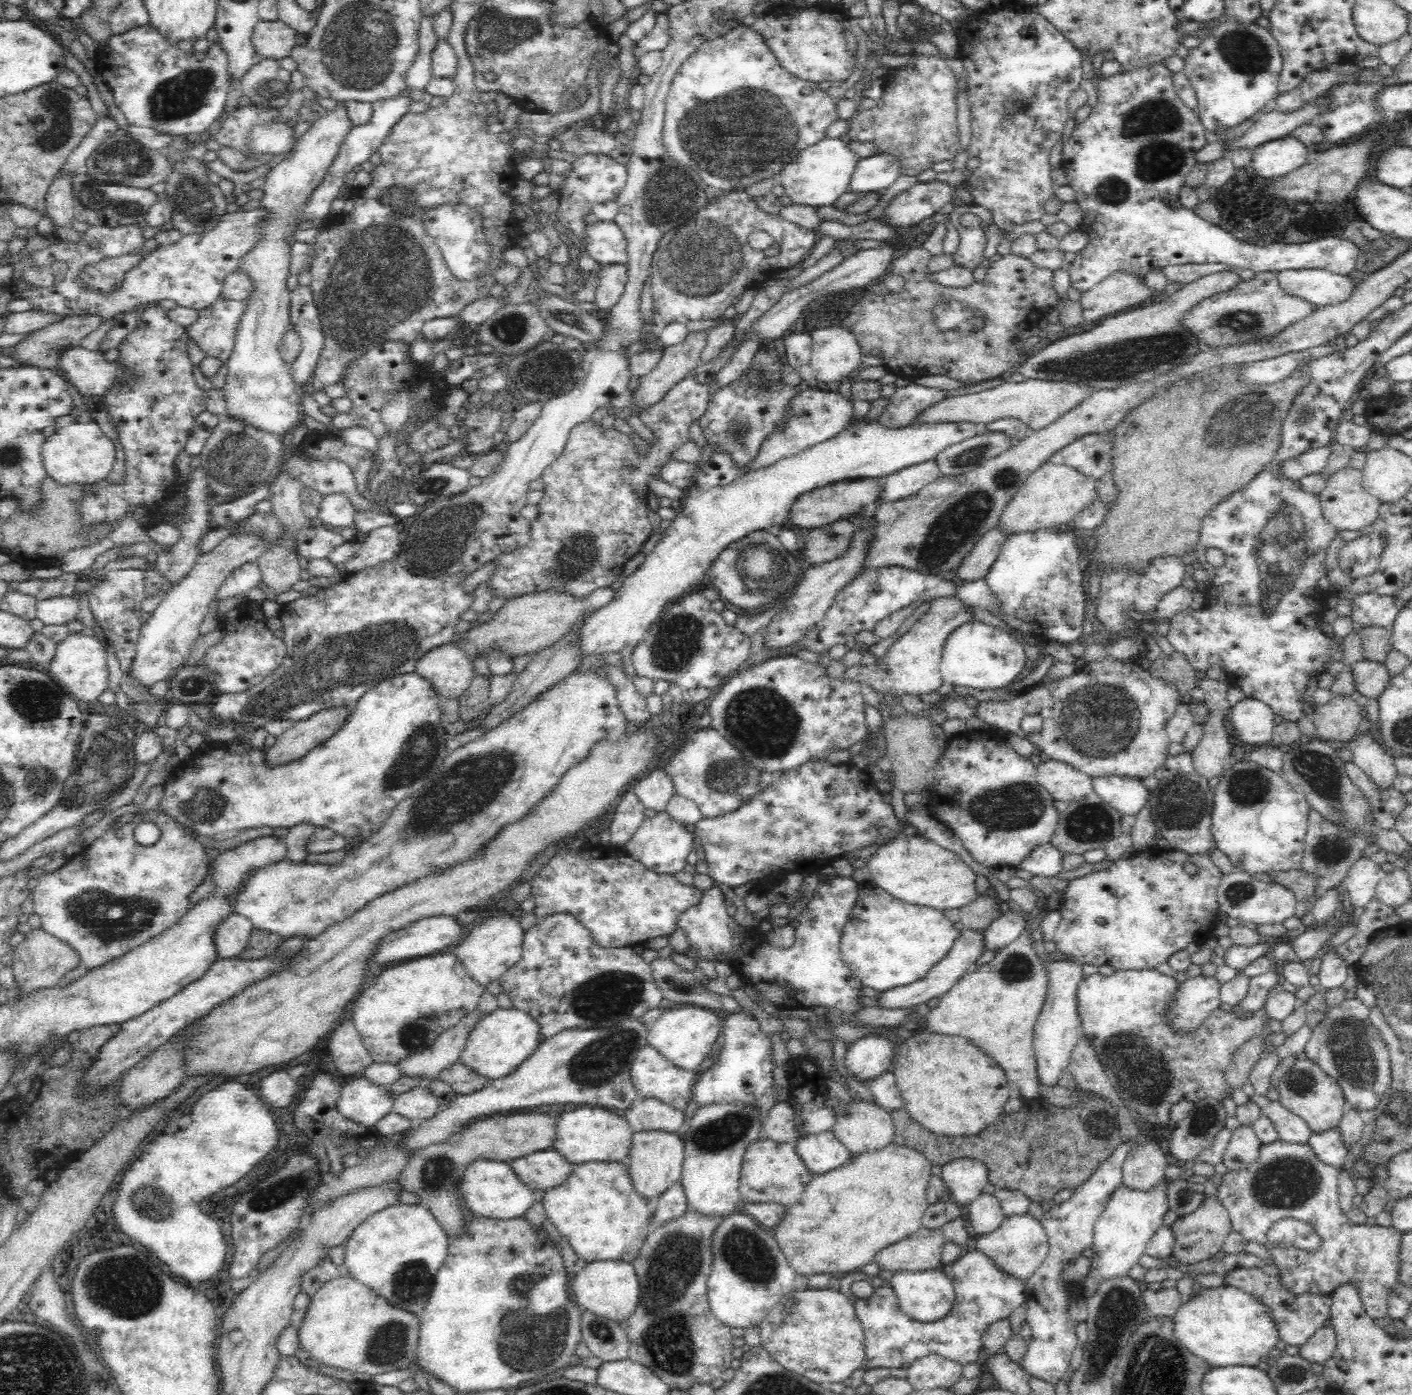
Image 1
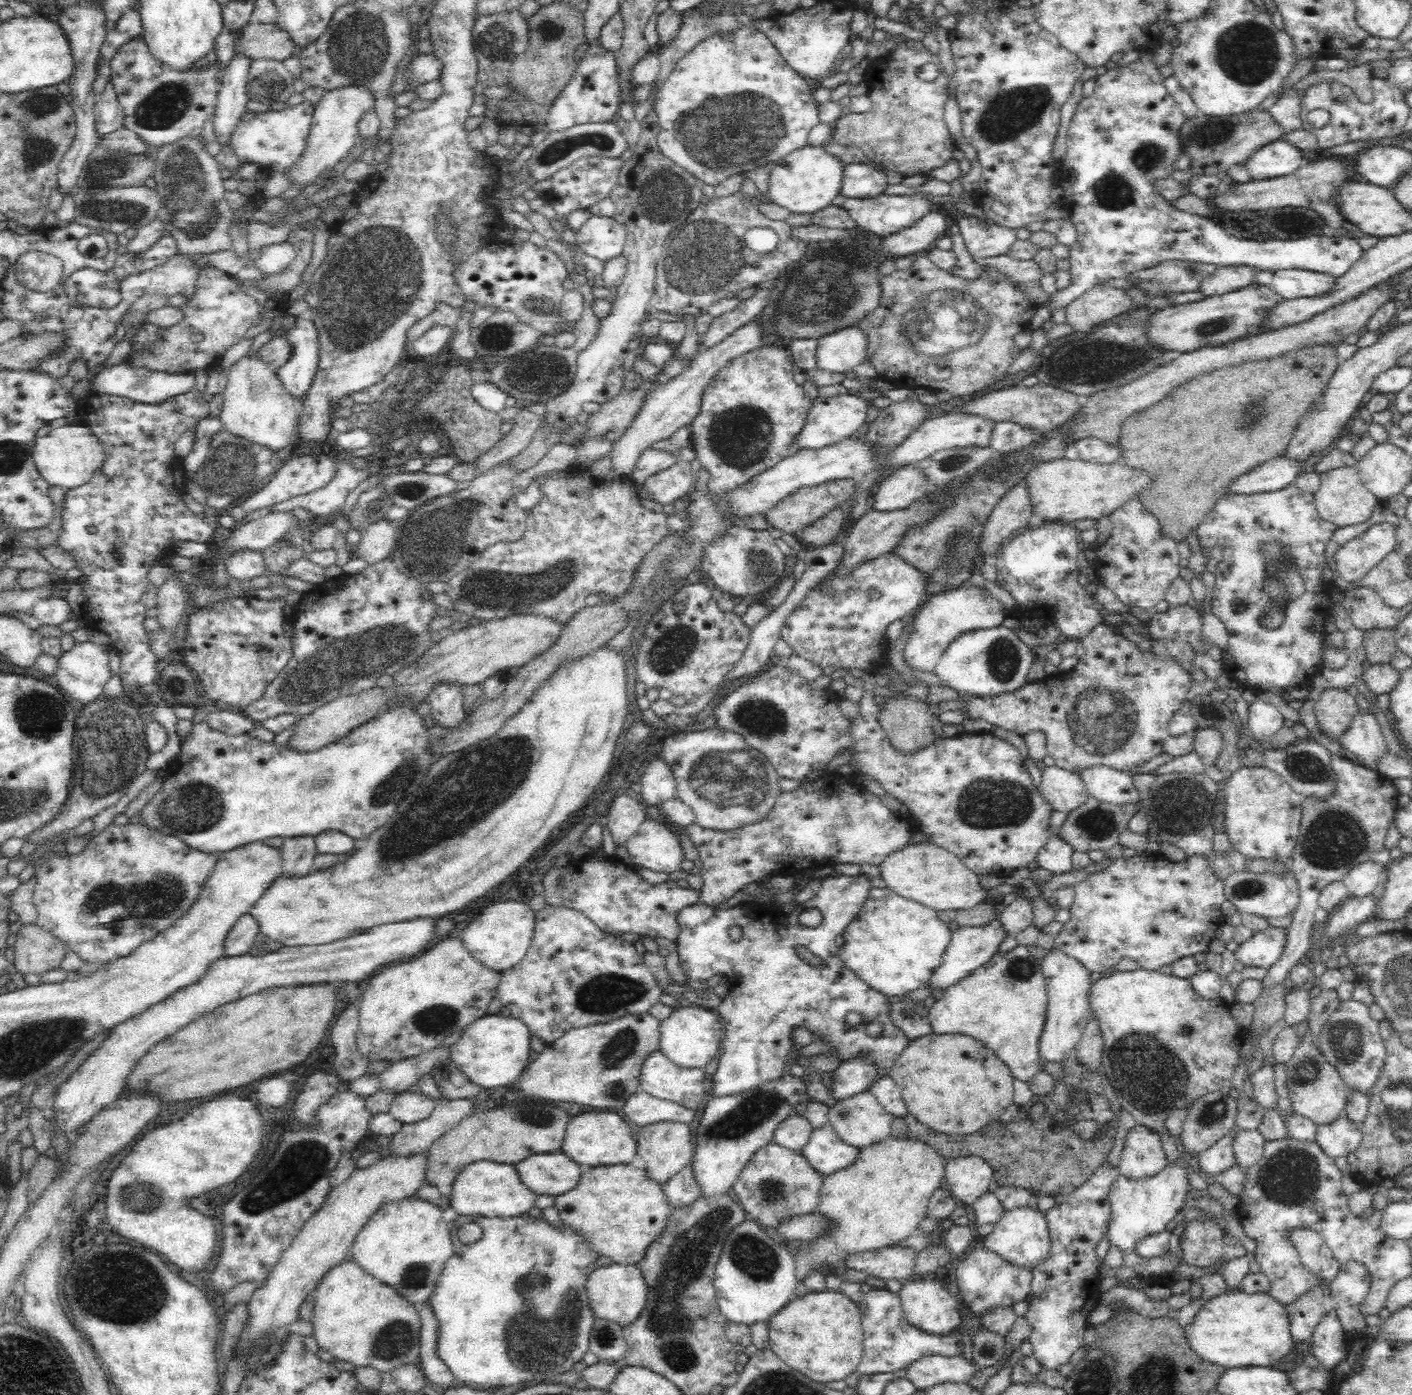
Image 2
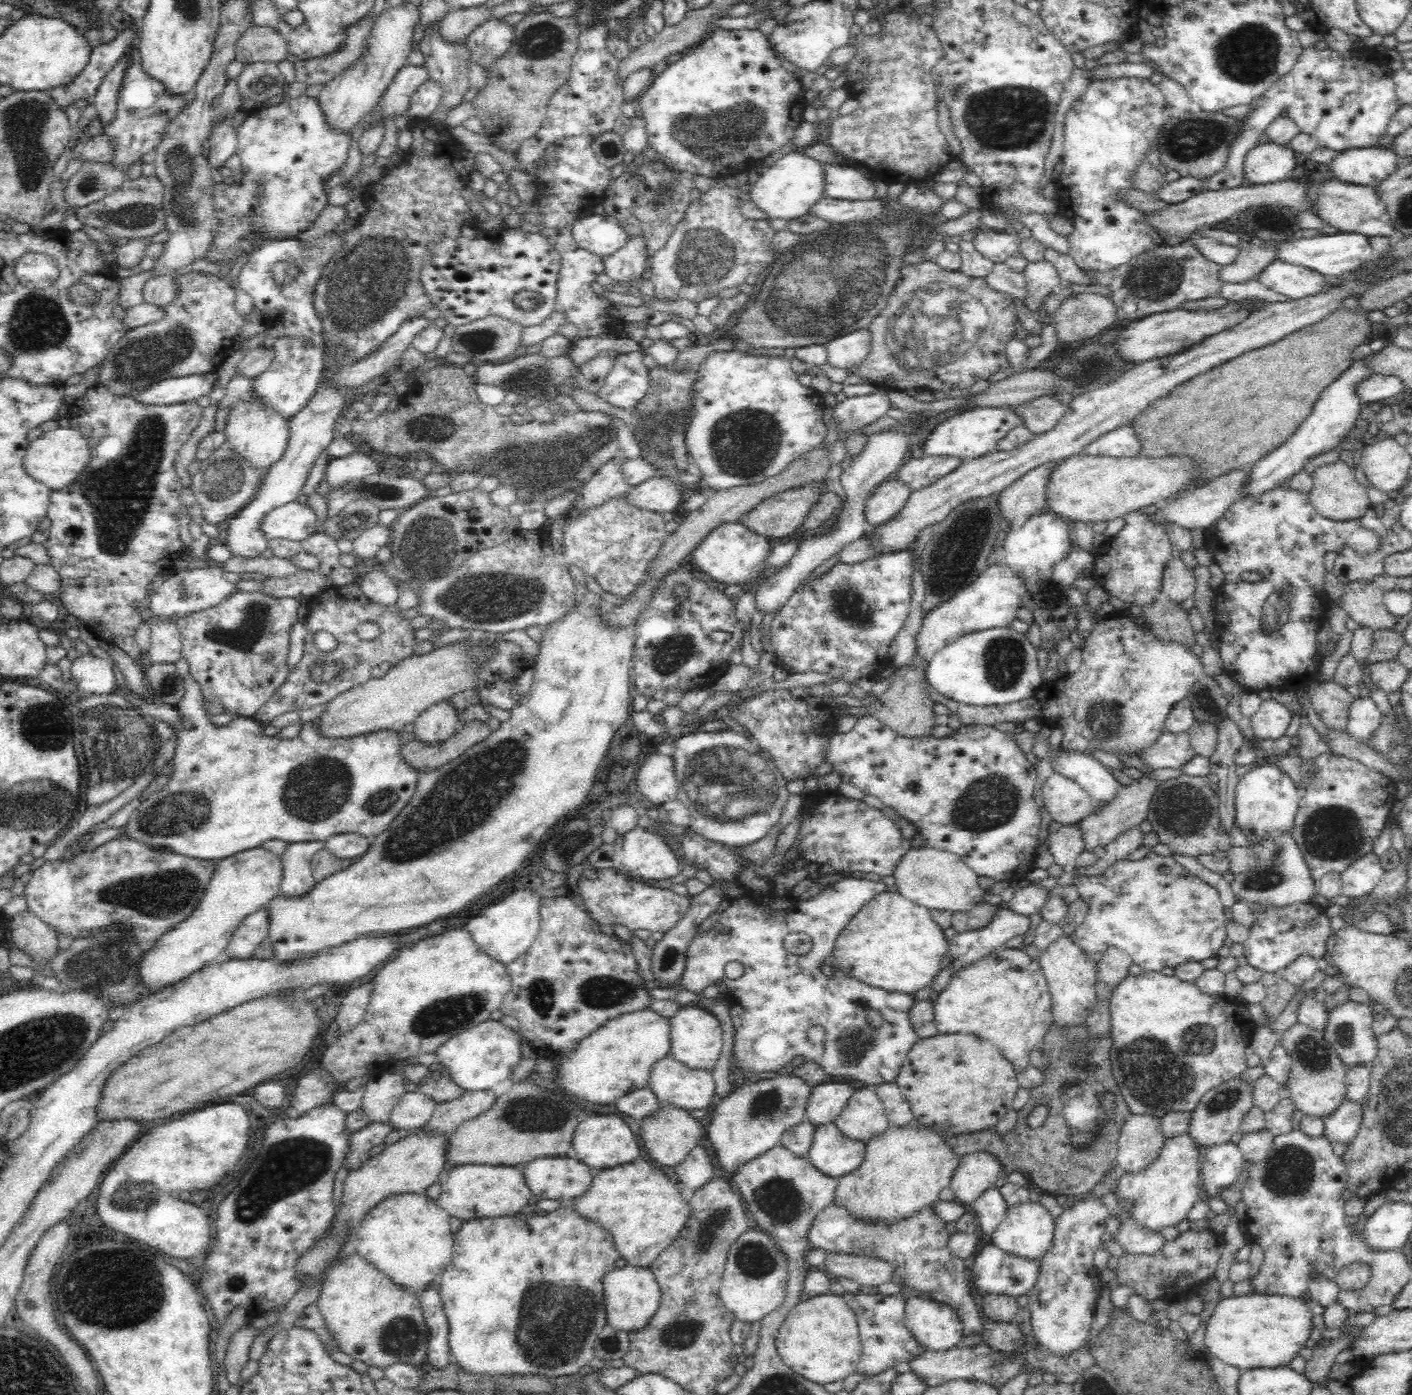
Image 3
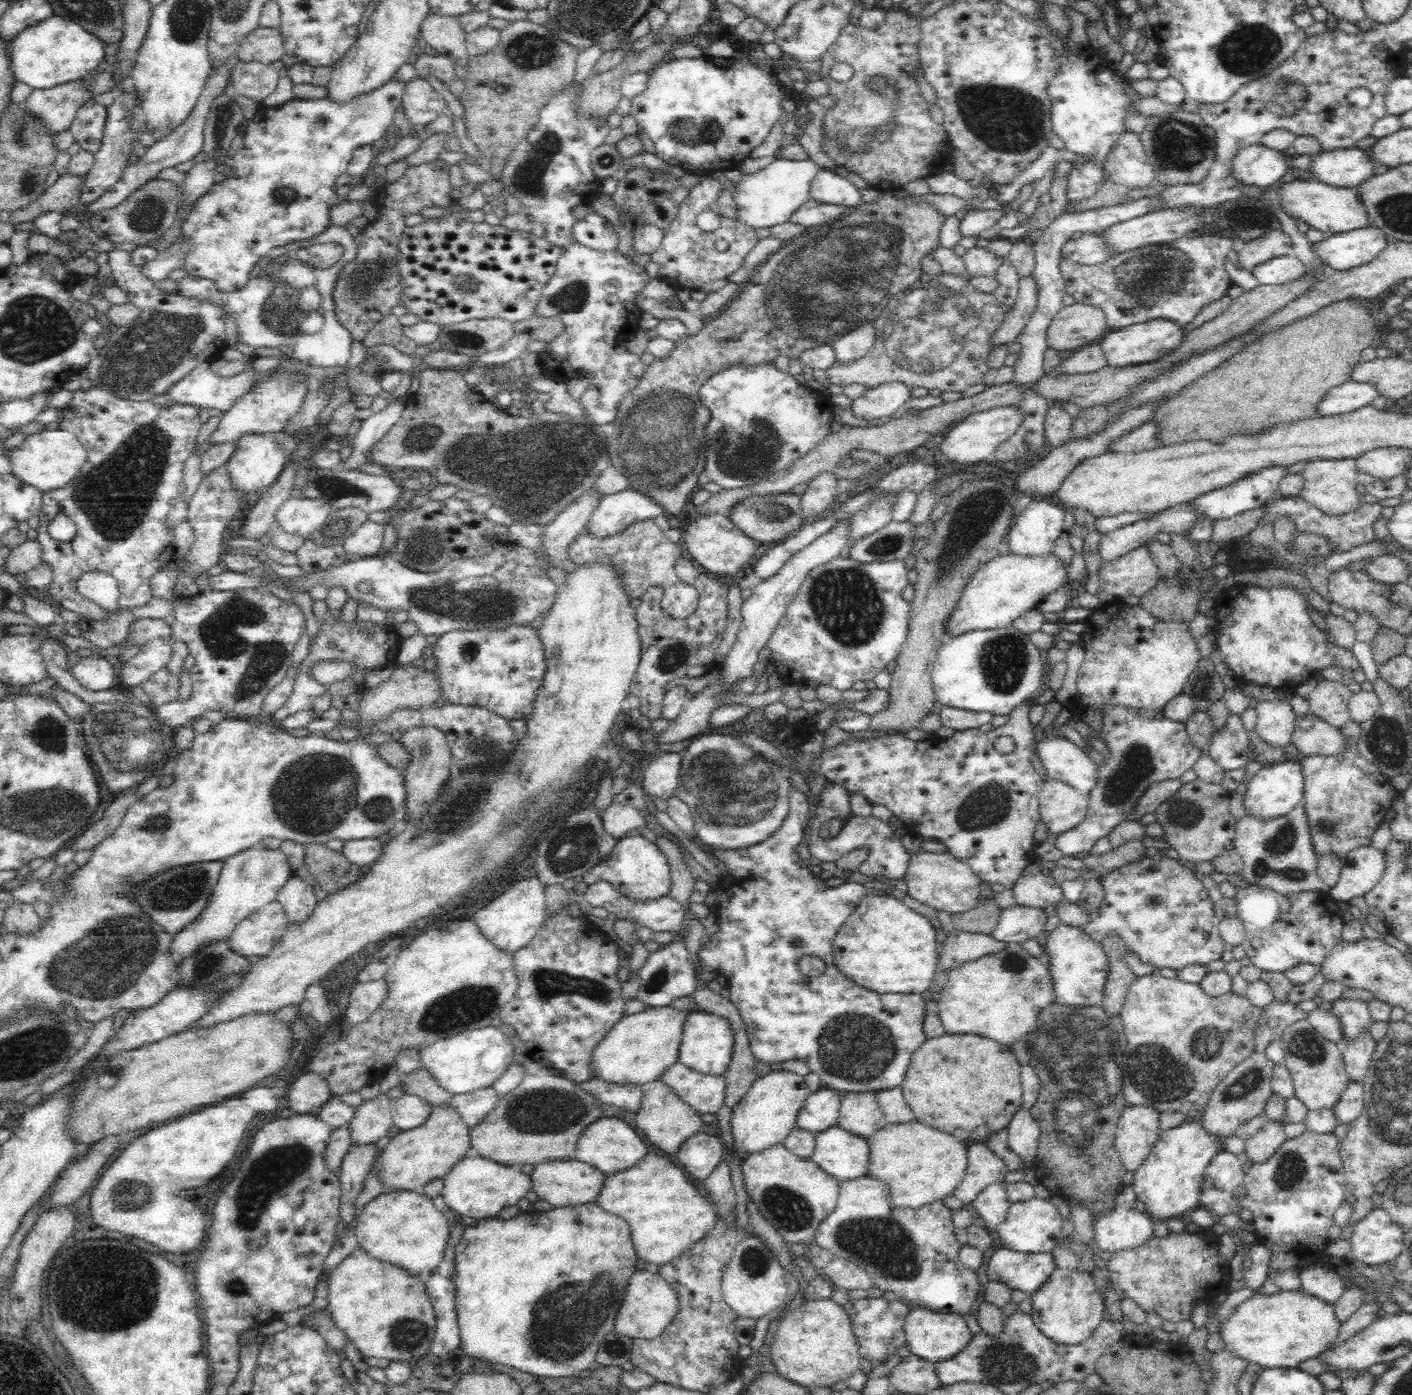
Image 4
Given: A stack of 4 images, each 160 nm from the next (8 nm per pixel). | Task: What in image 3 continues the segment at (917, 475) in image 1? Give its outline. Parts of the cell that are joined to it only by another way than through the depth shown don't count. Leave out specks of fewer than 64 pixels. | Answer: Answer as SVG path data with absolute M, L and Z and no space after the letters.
M888 478L881 482L870 495L865 506L868 524L876 526L880 522L888 522L904 508L911 492L911 486L897 478Z

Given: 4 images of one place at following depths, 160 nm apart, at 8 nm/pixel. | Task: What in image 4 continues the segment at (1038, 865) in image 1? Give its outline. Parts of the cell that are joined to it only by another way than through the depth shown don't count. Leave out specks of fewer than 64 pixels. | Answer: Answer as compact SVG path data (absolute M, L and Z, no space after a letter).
M1104 706L1103 726L1098 735L1105 740L1110 758L1105 758L1104 766L1098 768L1097 785L1088 794L1086 818L1058 835L1054 841L1062 857L1078 858L1081 852L1089 852L1099 838L1106 836L1124 820L1152 782L1178 779L1204 755L1190 742L1186 725L1166 718L1163 712L1148 717L1124 706Z

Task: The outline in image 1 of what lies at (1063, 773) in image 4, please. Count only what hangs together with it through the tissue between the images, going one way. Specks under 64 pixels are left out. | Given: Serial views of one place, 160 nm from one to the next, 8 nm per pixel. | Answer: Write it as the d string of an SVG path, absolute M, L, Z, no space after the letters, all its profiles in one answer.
M1126 776L1098 777L1091 780L1094 791L1124 816L1136 816L1146 804L1150 790L1141 779Z

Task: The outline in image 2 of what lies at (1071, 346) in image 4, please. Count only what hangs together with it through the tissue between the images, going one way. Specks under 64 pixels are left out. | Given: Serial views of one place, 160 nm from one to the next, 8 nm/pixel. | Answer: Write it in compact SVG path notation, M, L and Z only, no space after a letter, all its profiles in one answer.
M1098 284L1066 307L1065 321L1074 331L1087 334L1114 316L1128 315L1136 307L1124 289Z

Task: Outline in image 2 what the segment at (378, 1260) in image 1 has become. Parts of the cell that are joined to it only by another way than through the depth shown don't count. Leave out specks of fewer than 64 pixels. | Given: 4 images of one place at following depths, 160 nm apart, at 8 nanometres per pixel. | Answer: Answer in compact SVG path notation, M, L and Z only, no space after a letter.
M415 1196L398 1202L391 1202L379 1208L362 1227L356 1236L352 1252L352 1260L376 1280L390 1286L401 1297L414 1305L420 1305L431 1298L436 1281L446 1261L453 1254L449 1224L442 1218L445 1211L440 1205Z

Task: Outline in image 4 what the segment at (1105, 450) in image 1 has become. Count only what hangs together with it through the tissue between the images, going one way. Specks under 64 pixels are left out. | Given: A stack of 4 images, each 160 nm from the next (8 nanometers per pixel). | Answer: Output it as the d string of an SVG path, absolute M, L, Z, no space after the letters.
M1152 422L1143 423L1132 431L1127 431L1122 437L1110 440L1108 452L1137 453L1143 450L1152 450L1160 447L1156 434L1158 426Z

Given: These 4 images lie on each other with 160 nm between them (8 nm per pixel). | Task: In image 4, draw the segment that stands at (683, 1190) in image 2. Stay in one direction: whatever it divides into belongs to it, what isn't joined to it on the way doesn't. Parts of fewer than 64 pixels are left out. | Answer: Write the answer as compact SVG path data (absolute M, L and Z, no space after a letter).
M703 1132L688 1138L677 1156L684 1170L702 1182L726 1159L722 1142L716 1136Z

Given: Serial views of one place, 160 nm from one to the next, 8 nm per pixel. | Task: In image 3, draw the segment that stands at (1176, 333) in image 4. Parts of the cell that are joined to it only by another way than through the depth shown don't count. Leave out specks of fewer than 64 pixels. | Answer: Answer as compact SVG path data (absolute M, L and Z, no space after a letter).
M1253 300L1228 301L1220 308L1182 309L1174 308L1168 312L1158 312L1150 316L1131 321L1117 336L1115 347L1124 360L1133 363L1144 360L1152 360L1176 354L1190 348L1206 337L1218 334L1222 330L1228 330L1235 324L1242 322L1253 310Z

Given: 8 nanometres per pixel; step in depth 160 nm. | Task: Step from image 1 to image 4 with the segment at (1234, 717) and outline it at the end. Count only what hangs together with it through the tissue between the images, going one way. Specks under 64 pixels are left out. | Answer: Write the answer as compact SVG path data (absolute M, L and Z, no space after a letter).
M1262 700L1255 708L1255 731L1272 746L1286 746L1291 742L1296 714L1288 700Z

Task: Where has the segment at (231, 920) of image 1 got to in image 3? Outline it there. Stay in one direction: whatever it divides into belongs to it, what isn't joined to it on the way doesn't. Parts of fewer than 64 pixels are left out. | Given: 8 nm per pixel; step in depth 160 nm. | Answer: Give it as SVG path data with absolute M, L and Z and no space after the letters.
M261 909L246 918L234 931L230 942L225 948L223 957L244 959L252 957L254 949L269 936L268 934L268 911Z

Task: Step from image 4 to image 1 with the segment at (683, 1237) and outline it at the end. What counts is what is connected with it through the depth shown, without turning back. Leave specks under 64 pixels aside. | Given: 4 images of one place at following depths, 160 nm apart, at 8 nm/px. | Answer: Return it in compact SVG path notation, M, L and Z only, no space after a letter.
M593 1161L574 1166L569 1178L559 1186L539 1193L538 1200L544 1208L546 1220L554 1225L561 1237L567 1239L577 1258L586 1262L635 1259L645 1239L652 1231L653 1203L640 1197L632 1187L627 1166L620 1162Z

